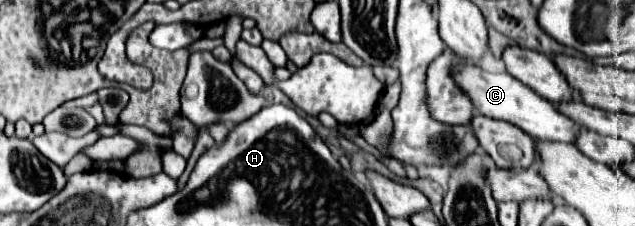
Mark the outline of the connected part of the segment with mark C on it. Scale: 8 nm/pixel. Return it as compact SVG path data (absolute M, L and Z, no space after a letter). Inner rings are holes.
M484 57L479 65L461 65L455 69L457 85L473 99L475 109L491 119L507 121L519 129L523 129L527 135L539 141L559 141L559 143L575 143L579 133L583 131L581 125L577 125L573 119L565 117L557 111L553 103L537 95L533 89L525 87L519 79L511 77L504 69L502 59L489 59Z

